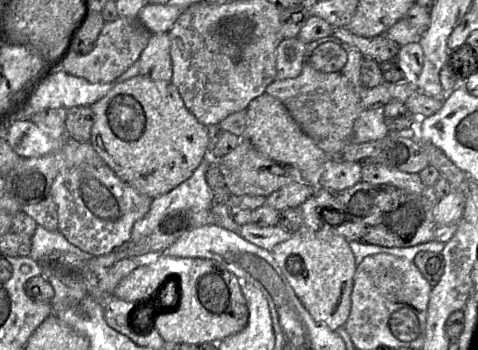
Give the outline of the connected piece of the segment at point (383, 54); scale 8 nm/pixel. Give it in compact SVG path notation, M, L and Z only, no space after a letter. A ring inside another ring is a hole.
M333 27L331 36L357 48L364 58L377 63L397 58L400 46L386 33L374 37L362 37L349 31L345 27Z

